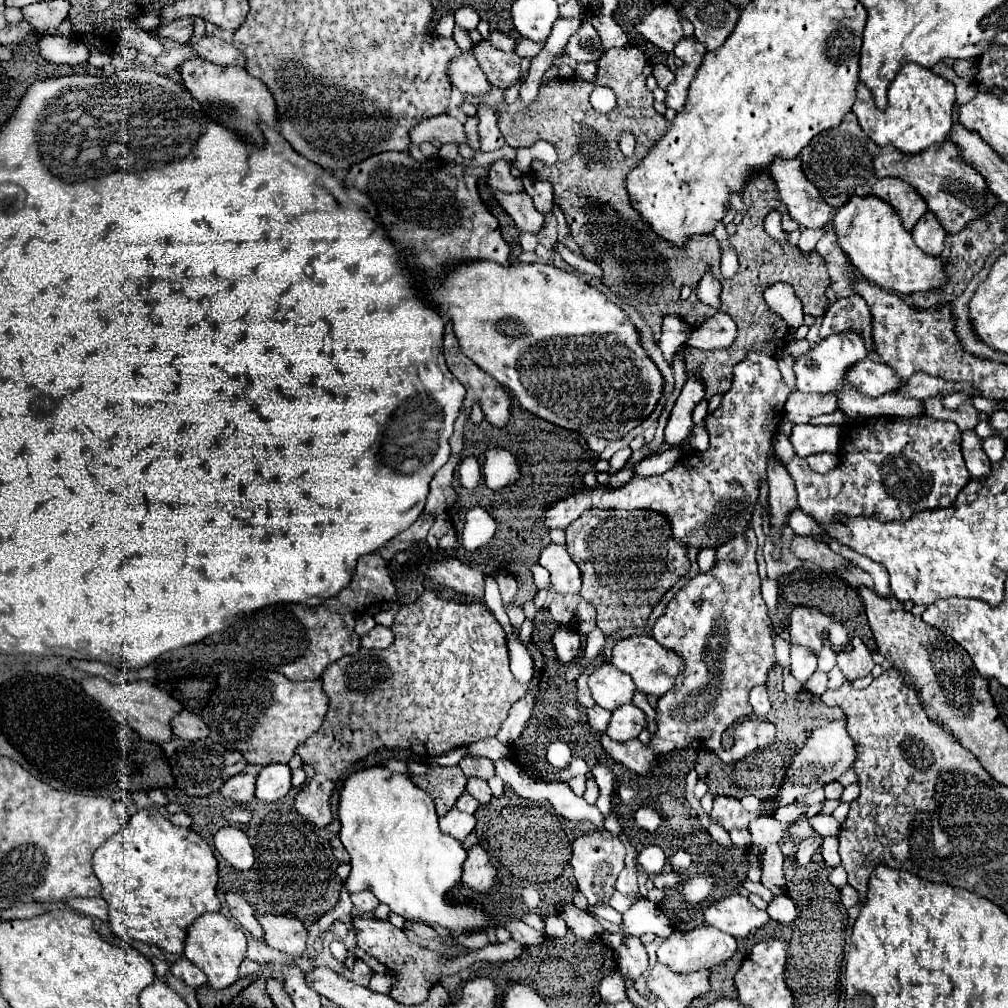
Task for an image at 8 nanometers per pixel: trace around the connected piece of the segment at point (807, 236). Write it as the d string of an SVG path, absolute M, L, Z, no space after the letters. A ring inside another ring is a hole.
M826 224L826 228L822 228L822 230L810 230L810 228L802 228L800 232L802 232L802 236L800 236L800 240L798 240L798 248L802 250L802 252L812 252L814 250L814 246L816 246L816 242L818 242L818 238L822 236L822 234L826 234L826 230L832 230L832 224Z

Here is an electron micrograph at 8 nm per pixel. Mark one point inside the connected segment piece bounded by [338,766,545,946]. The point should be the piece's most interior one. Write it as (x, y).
(390, 828)

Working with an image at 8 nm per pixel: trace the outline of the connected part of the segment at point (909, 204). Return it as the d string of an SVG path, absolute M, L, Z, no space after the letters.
M884 178L884 180L878 180L872 188L872 192L886 200L900 216L900 222L902 226L912 232L916 222L928 212L928 206L926 202L922 200L922 196L908 184L904 184L902 180L898 178Z

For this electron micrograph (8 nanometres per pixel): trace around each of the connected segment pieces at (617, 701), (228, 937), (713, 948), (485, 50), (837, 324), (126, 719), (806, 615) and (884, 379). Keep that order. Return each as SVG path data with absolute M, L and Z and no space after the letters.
M608 662L590 674L588 686L590 686L592 698L596 700L596 704L610 712L622 704L632 702L632 696L636 692L632 678L628 674L616 670Z
M220 912L204 914L202 918L198 918L190 926L186 942L184 942L184 956L206 974L208 984L216 990L226 988L232 982L236 982L238 966L244 960L244 952L246 952L246 934L242 932L242 928L238 924L234 924Z
M700 926L692 932L672 932L656 950L660 964L666 964L676 974L690 974L702 968L712 968L728 960L736 952L736 940L730 934L714 930L714 926Z
M480 40L474 46L476 60L492 86L498 88L510 88L520 78L520 58L516 54L506 54L490 46L490 42Z
M858 294L838 298L834 304L828 306L828 310L822 318L822 326L820 326L822 338L828 338L832 332L844 332L844 330L862 332L868 352L872 350L872 340L870 340L872 316L870 316L870 310L868 310L864 298Z
M100 676L84 678L82 688L86 694L90 694L94 700L98 700L108 712L122 714L120 722L130 724L130 728L134 728L144 740L150 740L154 744L164 744L174 738L170 722L176 714L182 712L182 704L178 700L174 700L166 690L156 688L154 684L150 684L146 680L134 680L128 684L112 684Z
M798 606L790 616L790 642L794 646L806 646L812 652L820 652L828 624L830 618L818 608Z
M870 358L856 362L854 368L850 368L850 372L846 374L846 382L850 382L850 386L854 386L860 394L870 398L894 392L902 386L902 380L886 364L874 362Z

